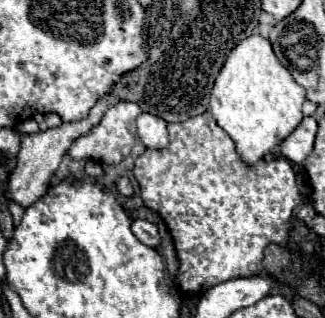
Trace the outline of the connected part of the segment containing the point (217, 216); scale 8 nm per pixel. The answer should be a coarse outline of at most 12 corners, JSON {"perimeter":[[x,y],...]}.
{"perimeter":[[210,112],[132,172],[176,284],[260,272],[286,244],[290,162],[246,166]]}

